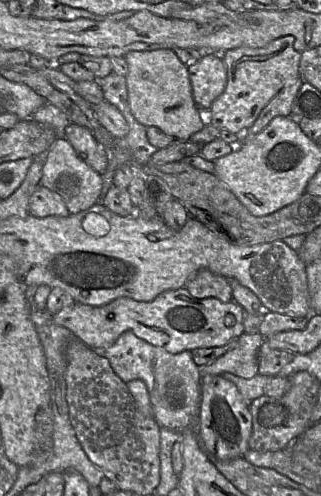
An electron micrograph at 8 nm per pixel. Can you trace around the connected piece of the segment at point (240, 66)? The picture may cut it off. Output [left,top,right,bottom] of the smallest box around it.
[211,38,301,135]

